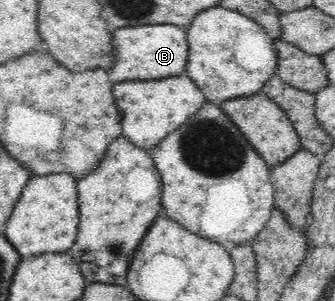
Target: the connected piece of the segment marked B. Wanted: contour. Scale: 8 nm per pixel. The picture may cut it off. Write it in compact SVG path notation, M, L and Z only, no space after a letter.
M162 24L134 26L134 28L114 28L112 36L116 42L118 62L108 72L112 82L152 81L153 79L176 77L187 70L190 45L186 28L176 25Z

